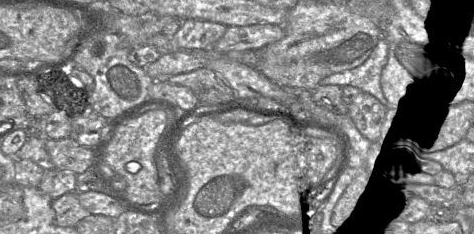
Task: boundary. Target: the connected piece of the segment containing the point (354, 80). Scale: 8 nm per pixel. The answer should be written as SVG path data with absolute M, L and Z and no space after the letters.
M381 37L363 64L354 69L332 74L322 79L320 85L353 86L386 104L381 88L381 75L388 62L388 51L388 42Z

